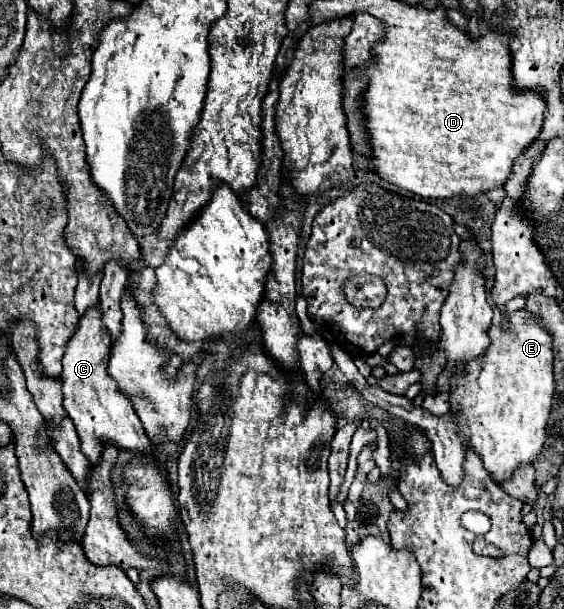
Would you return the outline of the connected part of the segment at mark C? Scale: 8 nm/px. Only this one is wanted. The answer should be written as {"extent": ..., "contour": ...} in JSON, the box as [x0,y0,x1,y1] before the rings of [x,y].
{"extent":[62,307,150,461],"contour":[[[100,307],[88,309],[76,325],[72,339],[68,341],[66,353],[62,357],[62,393],[64,393],[64,409],[74,421],[74,427],[80,437],[82,453],[90,461],[98,461],[102,443],[100,441],[114,441],[120,449],[128,449],[132,453],[144,453],[150,447],[148,435],[132,409],[130,401],[120,395],[116,383],[108,377],[106,365],[110,357],[112,337],[104,323],[100,321]]]}

